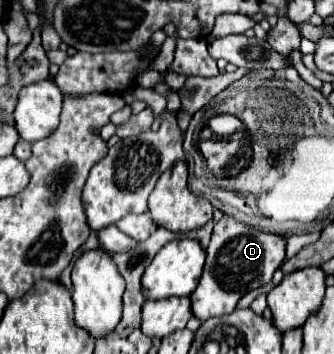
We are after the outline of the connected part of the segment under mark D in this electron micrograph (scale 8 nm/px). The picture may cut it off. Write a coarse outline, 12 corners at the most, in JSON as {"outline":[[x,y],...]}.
{"outline":[[231,216],[215,222],[191,294],[205,322],[269,284],[285,260],[281,234]]}

